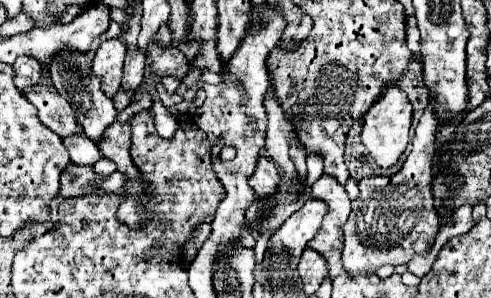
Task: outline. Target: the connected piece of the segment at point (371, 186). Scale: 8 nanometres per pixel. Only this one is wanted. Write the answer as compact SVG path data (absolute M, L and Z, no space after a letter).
M429 101L413 137L413 151L403 169L391 177L365 177L359 181L359 197L351 203L351 215L343 225L343 265L349 273L373 273L381 265L405 265L413 255L427 255L439 231L439 215L433 205L433 161L435 161L435 103Z

